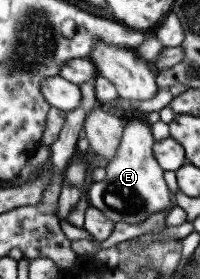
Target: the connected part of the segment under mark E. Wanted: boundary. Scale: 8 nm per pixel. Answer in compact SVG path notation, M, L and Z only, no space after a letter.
M142 120L124 121L121 139L113 160L107 164L103 182L92 182L86 202L109 220L136 224L154 212L169 207L169 190L163 180L163 170L153 157L154 140L151 130Z

